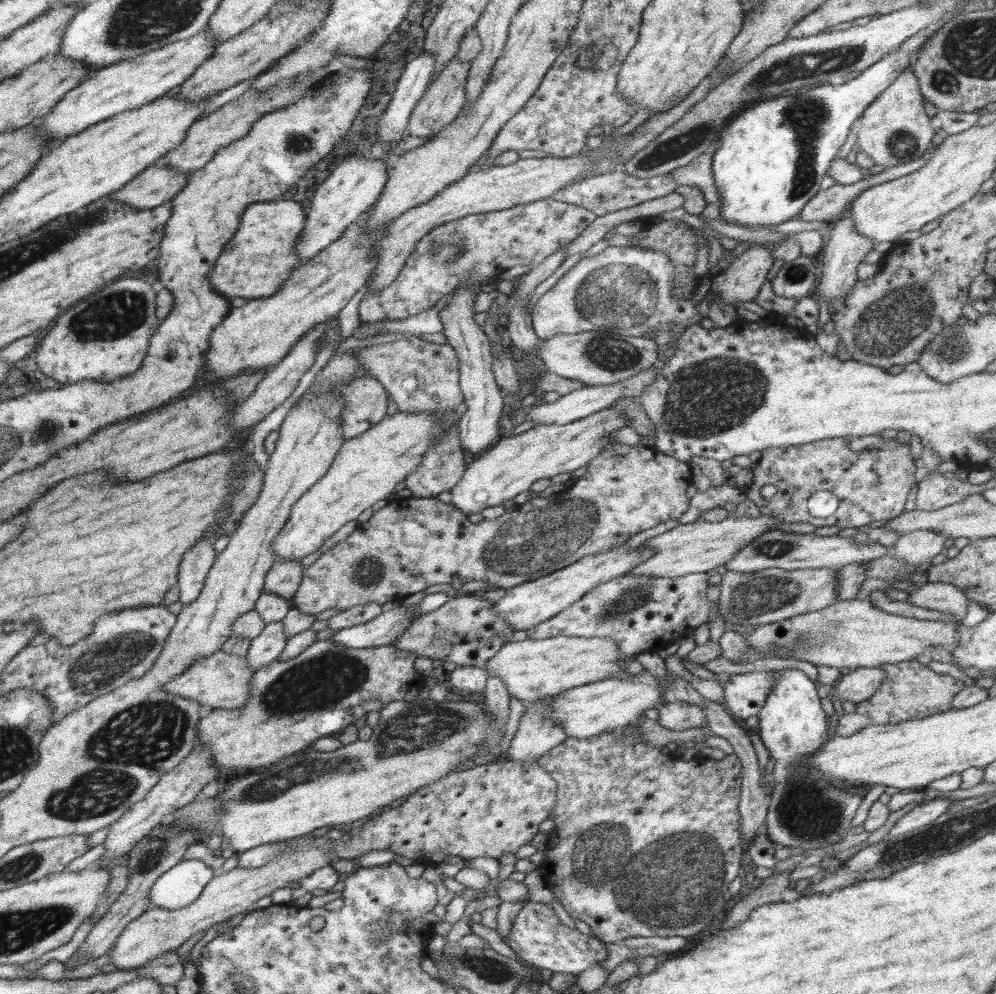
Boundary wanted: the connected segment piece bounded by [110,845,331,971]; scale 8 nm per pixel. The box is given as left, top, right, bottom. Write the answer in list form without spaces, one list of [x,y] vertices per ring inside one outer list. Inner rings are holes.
[[[298,845],[291,851],[281,852],[259,867],[237,866],[222,874],[215,874],[192,904],[176,910],[153,906],[138,918],[131,920],[116,940],[116,947],[110,954],[110,964],[122,971],[142,968],[165,952],[179,948],[194,934],[250,910],[254,902],[264,896],[270,896],[274,890],[286,888],[292,882],[301,882],[315,870],[330,865],[330,861],[328,845]]]

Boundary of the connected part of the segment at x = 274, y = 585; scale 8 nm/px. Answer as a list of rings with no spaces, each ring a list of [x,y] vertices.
[[[278,559],[265,576],[263,593],[274,593],[290,600],[301,583],[302,575],[303,568],[300,561]]]

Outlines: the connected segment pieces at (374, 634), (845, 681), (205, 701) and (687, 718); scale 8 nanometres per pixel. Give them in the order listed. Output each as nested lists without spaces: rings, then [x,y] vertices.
[[[396,603],[394,608],[388,607],[386,612],[372,620],[343,628],[336,631],[332,639],[336,644],[348,648],[374,648],[392,645],[393,642],[404,634],[404,631],[418,616],[414,616],[408,607]]]
[[[856,667],[854,670],[843,671],[833,686],[832,694],[840,700],[841,704],[846,700],[855,705],[860,704],[878,691],[884,677],[886,673],[880,667]]]
[[[222,650],[210,656],[200,656],[180,676],[164,685],[164,692],[182,696],[192,702],[198,702],[202,710],[222,709],[235,710],[244,707],[248,700],[248,685],[254,675],[253,668],[247,663],[246,657],[233,655]]]
[[[668,699],[658,709],[658,724],[668,730],[684,731],[705,725],[704,710],[696,704]]]

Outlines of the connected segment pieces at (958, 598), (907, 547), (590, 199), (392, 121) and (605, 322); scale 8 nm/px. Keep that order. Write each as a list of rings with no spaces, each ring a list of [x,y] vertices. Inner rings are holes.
[[[927,582],[910,592],[907,602],[920,608],[951,614],[956,620],[963,620],[969,598],[963,590],[952,584]]]
[[[915,530],[900,535],[889,554],[900,557],[907,565],[927,567],[928,563],[945,552],[944,542],[947,538],[936,531]]]
[[[617,168],[613,172],[606,174],[592,175],[590,178],[585,178],[580,182],[574,182],[568,187],[564,187],[553,193],[553,200],[572,204],[573,206],[586,208],[597,217],[606,214],[631,208],[642,204],[648,200],[656,199],[675,190],[677,184],[670,173],[665,175],[653,176],[652,178],[644,179],[637,176],[626,174],[621,168]]]
[[[423,50],[405,66],[392,100],[379,125],[374,126],[376,134],[373,140],[398,142],[408,133],[411,112],[431,82],[435,62],[435,56]]]
[[[610,246],[599,254],[581,259],[560,278],[558,283],[538,299],[530,314],[532,326],[536,331],[536,337],[541,342],[556,335],[585,331],[598,331],[603,334],[615,332],[653,339],[658,345],[658,362],[666,362],[676,352],[676,346],[672,344],[672,329],[677,324],[685,324],[688,327],[700,324],[702,319],[696,309],[697,304],[692,301],[692,298],[677,299],[673,295],[673,288],[675,288],[674,264],[668,260],[668,255],[664,251]]]

